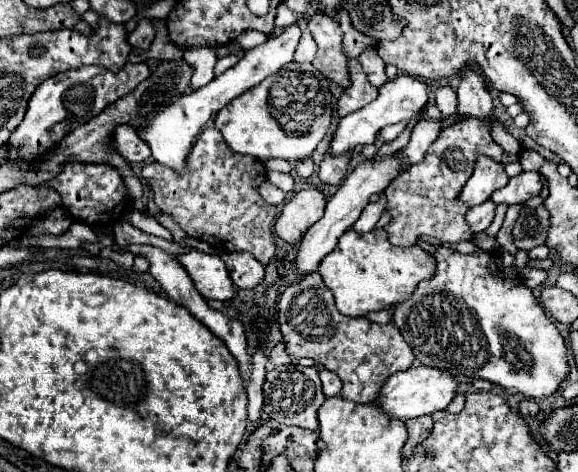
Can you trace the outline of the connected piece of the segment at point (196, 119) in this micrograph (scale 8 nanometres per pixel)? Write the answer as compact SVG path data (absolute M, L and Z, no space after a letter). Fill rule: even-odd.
M300 23L288 25L280 35L268 37L266 43L246 51L232 69L228 69L220 77L212 79L208 85L192 91L190 95L180 97L178 101L168 105L164 111L160 111L152 121L144 123L144 127L140 131L140 137L150 145L154 161L160 163L160 165L170 167L176 175L184 175L186 169L188 169L188 155L192 151L192 145L194 145L198 133L202 131L202 127L206 125L206 121L212 117L212 113L218 113L234 97L238 97L244 91L256 87L264 77L268 77L268 75L280 71L284 65L288 65L292 61L292 55L298 47L300 37L302 37Z

